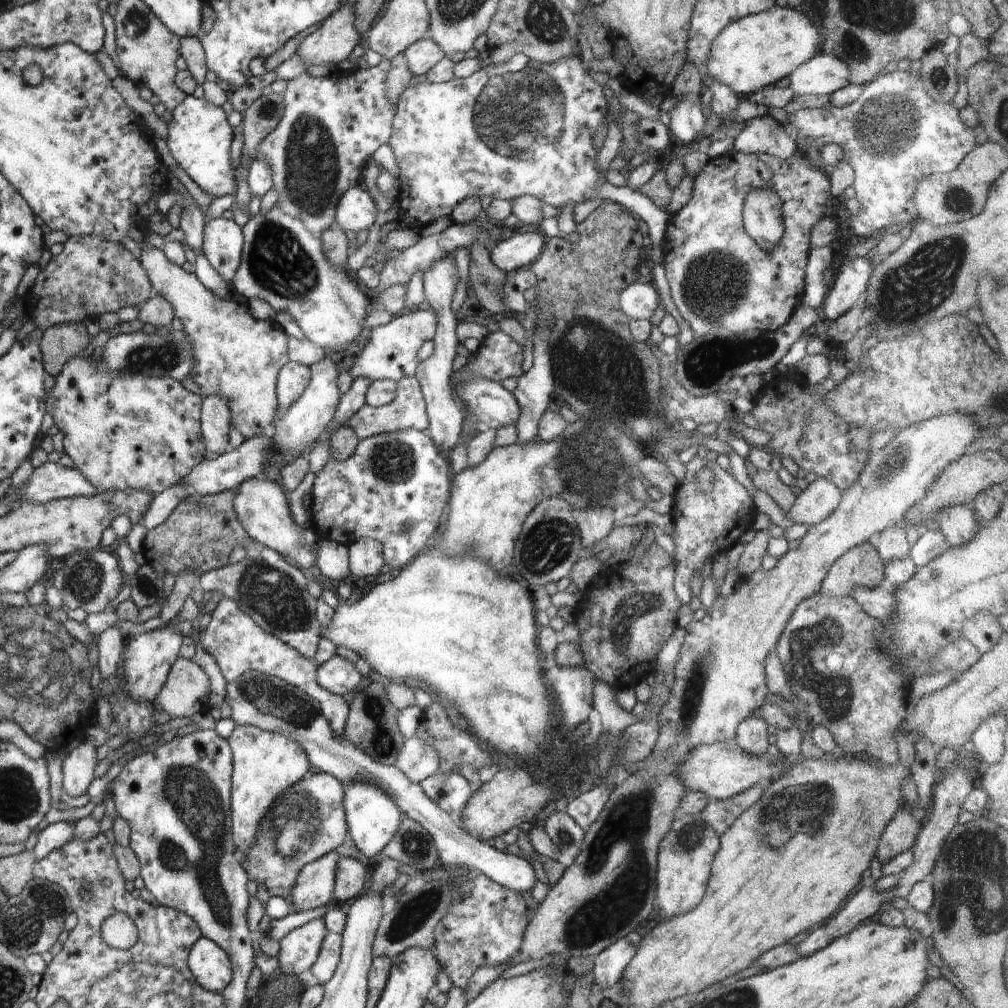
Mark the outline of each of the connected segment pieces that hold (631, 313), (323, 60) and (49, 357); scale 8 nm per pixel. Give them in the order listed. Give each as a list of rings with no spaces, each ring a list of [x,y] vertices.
[[[635,280],[619,294],[619,306],[629,319],[649,320],[660,303],[652,282],[642,284]]]
[[[346,2],[341,4],[327,19],[323,20],[322,26],[306,36],[300,44],[297,53],[300,53],[310,66],[312,64],[335,64],[346,60],[360,44],[363,36],[354,26],[354,4]]]
[[[82,323],[46,328],[39,343],[44,354],[46,374],[56,378],[68,359],[80,354],[90,344],[90,339],[86,325]]]

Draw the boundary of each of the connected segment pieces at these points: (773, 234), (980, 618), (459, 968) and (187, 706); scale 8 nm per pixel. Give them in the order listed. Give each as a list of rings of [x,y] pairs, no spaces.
[[[766,187],[750,191],[743,202],[743,225],[746,234],[767,253],[771,253],[783,237],[783,204],[778,193]]]
[[[978,613],[963,624],[961,636],[968,639],[982,654],[988,652],[1002,636],[1003,629],[998,617],[988,613]]]
[[[470,871],[466,878],[471,884],[469,895],[448,907],[433,932],[441,970],[454,987],[464,990],[477,968],[484,965],[501,967],[517,955],[529,923],[527,901],[524,901],[522,894],[490,880],[480,872]]]
[[[178,657],[152,704],[171,718],[190,718],[207,711],[210,682],[198,660]]]

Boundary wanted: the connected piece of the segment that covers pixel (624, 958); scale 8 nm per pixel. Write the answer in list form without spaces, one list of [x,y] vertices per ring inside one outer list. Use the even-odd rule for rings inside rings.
[[[626,937],[618,939],[594,958],[593,970],[595,985],[604,989],[621,982],[624,969],[635,955],[635,946]]]

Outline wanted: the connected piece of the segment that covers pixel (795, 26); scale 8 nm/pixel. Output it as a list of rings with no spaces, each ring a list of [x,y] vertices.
[[[774,5],[759,13],[750,13],[721,30],[713,40],[707,60],[709,76],[731,88],[741,99],[762,87],[786,78],[810,60],[820,48],[822,36],[803,13]]]

